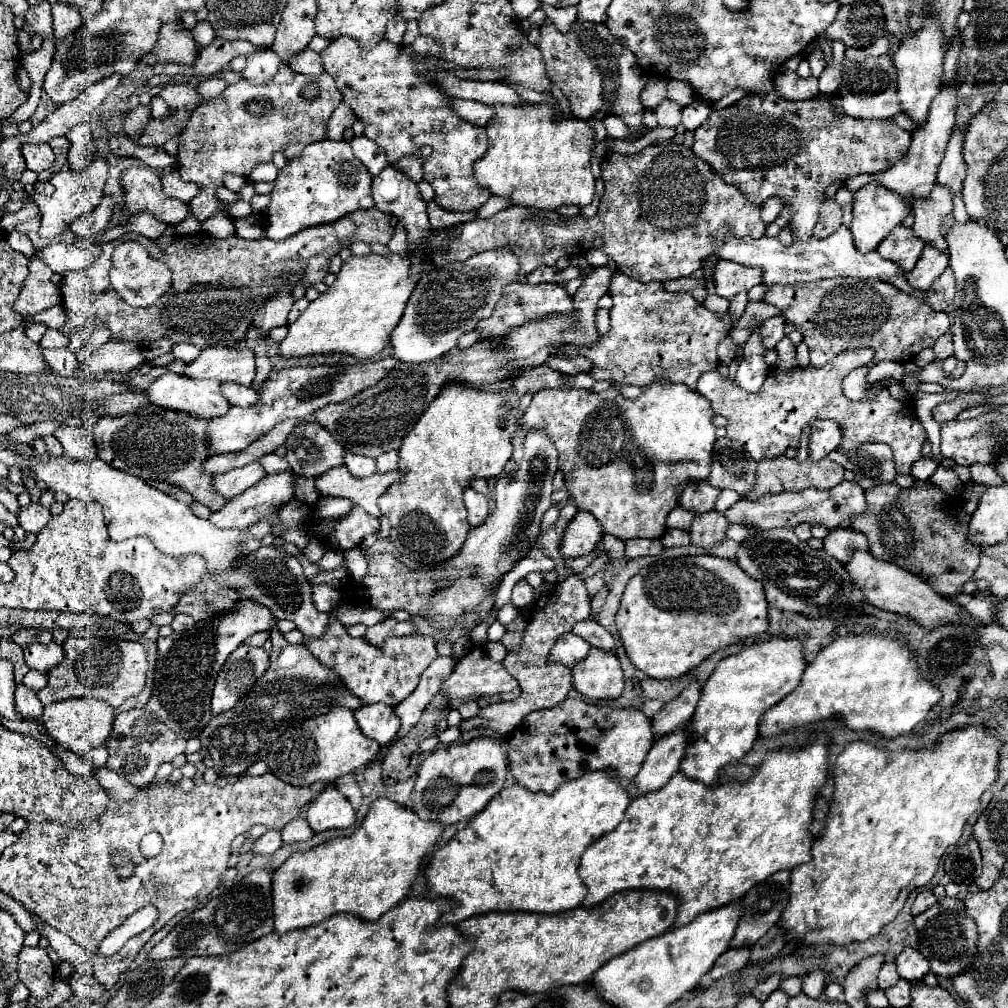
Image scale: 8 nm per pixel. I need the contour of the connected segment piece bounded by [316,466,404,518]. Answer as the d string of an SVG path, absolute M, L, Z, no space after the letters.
M336 466L328 470L322 478L316 480L316 492L322 496L340 496L352 500L370 516L380 516L378 498L400 478L404 470L390 470L390 472L374 472L366 478L356 478L348 472L346 466Z

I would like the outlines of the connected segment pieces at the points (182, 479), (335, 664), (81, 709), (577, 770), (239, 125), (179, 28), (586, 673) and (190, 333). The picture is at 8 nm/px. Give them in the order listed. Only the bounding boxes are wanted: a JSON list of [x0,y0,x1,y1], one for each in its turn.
[[92,404,228,510],[304,596,438,706],[42,698,114,754],[508,700,654,792],[178,64,342,222],[144,24,198,66],[572,648,624,700],[60,208,394,350]]

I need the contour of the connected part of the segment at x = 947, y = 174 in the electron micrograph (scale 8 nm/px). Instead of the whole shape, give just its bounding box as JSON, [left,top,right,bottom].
[938,128,966,194]

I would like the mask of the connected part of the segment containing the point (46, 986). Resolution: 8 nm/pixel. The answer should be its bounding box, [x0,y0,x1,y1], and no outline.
[18,946,56,1000]

